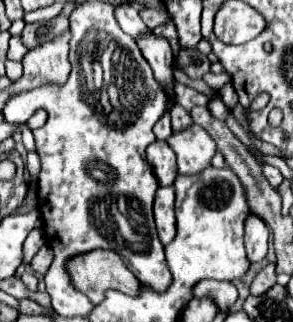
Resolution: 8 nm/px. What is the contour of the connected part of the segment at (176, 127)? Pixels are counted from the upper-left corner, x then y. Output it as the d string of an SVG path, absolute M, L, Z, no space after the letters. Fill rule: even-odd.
M175 104L175 106L171 108L171 128L173 128L173 132L181 132L181 130L189 128L191 124L193 124L193 120L191 120L189 112L185 112L183 106Z

